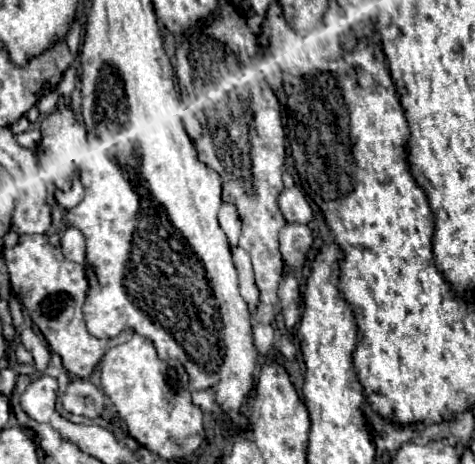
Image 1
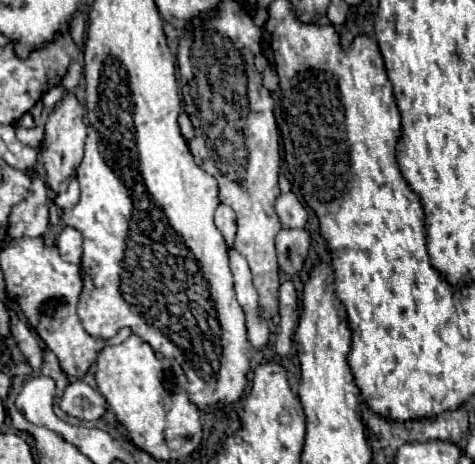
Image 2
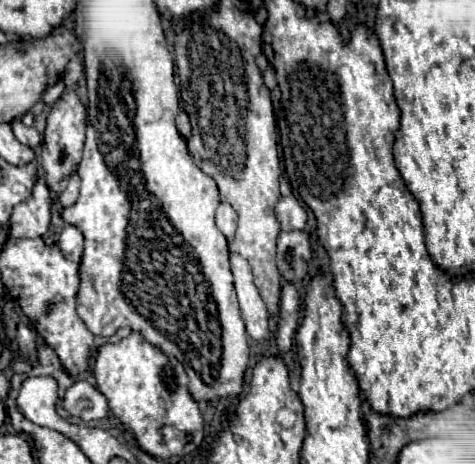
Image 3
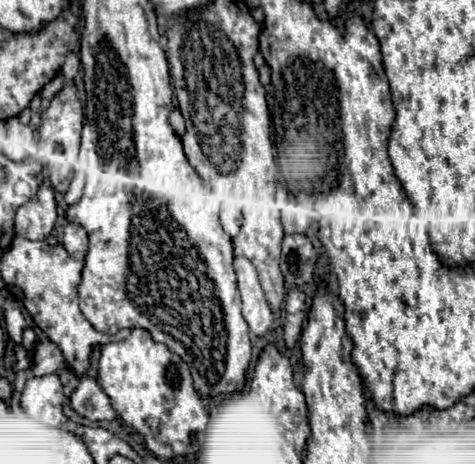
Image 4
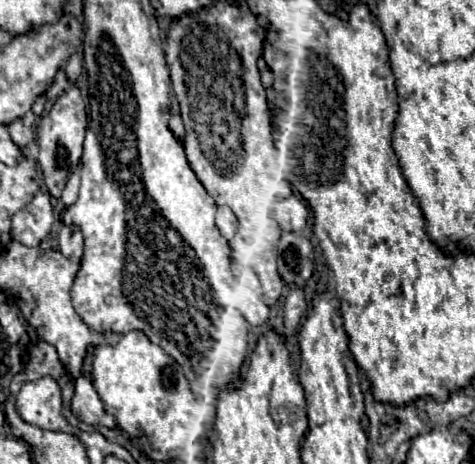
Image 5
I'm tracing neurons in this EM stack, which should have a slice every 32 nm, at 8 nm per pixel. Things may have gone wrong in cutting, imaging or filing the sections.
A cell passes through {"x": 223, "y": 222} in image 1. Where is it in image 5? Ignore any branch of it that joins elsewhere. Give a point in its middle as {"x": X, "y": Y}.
{"x": 227, "y": 221}

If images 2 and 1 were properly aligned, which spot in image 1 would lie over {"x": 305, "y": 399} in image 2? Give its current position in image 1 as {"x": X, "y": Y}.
{"x": 309, "y": 397}

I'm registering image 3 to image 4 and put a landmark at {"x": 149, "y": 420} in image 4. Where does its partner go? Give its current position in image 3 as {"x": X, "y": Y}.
{"x": 145, "y": 420}

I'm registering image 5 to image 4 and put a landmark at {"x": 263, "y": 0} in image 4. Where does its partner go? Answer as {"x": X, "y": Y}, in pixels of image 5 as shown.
{"x": 266, "y": 5}

